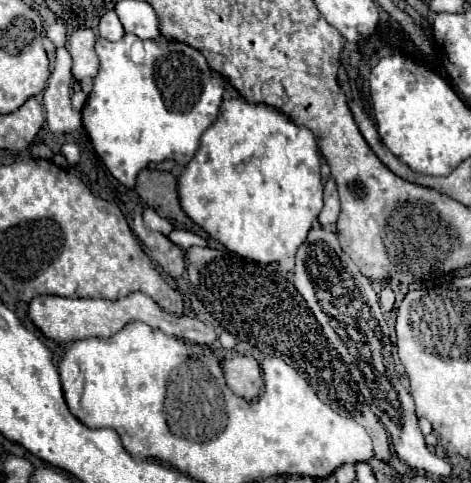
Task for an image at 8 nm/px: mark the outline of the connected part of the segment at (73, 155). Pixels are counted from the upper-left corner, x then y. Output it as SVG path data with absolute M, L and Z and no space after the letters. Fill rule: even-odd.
M64 143L64 145L60 147L60 153L64 155L64 159L68 161L70 167L74 167L74 165L80 161L80 151L78 151L78 147L76 147L74 143Z

